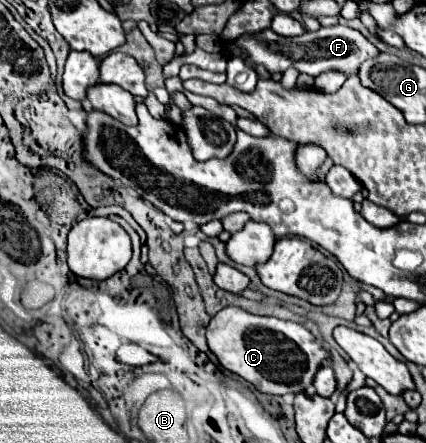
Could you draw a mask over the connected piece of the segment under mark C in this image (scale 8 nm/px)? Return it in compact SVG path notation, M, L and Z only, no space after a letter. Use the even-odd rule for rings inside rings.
M240 307L218 311L206 327L206 337L210 351L224 369L240 375L260 393L268 395L306 391L312 385L316 371L330 359L330 353L306 327L276 317L256 317Z

